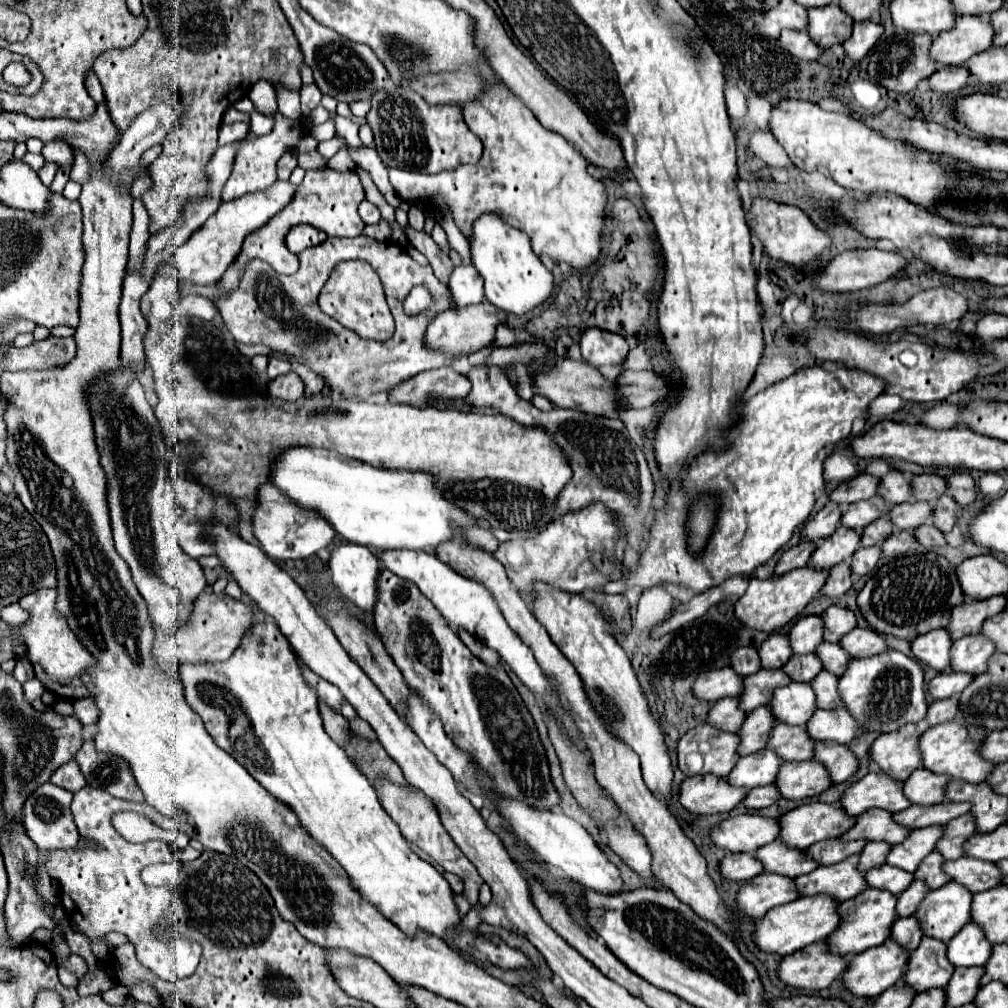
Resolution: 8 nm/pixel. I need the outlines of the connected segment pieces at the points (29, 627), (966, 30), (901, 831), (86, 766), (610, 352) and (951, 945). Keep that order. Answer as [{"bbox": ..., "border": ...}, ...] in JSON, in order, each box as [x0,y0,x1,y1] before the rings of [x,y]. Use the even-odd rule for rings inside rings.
[{"bbox":[20,588,96,698],"border":[[[42,588],[24,596],[22,608],[30,612],[30,620],[20,628],[20,634],[26,642],[26,656],[34,666],[36,678],[44,682],[50,692],[62,698],[92,696],[82,682],[82,674],[96,664],[96,658],[80,644],[66,618],[56,610],[56,588]]]},{"bbox":[930,16,994,66],"border":[[[958,16],[956,26],[932,40],[930,58],[942,66],[962,66],[968,58],[992,46],[994,30],[986,18]]]},{"bbox":[840,810,910,844],"border":[[[866,810],[864,814],[856,816],[854,826],[840,836],[840,840],[872,840],[872,842],[888,842],[900,844],[908,836],[910,828],[900,826],[894,822],[892,814],[886,810]]]},{"bbox":[74,740,144,802],"border":[[[86,740],[84,746],[76,752],[74,760],[80,764],[80,770],[90,786],[102,788],[116,798],[144,802],[142,792],[132,778],[128,762],[114,758],[114,754],[100,754],[94,746],[94,740]]]},{"bbox":[580,328,628,366],"border":[[[586,328],[580,336],[582,358],[592,366],[622,364],[628,354],[628,342],[624,336],[600,328]]]},{"bbox":[946,922,992,968],"border":[[[968,922],[948,944],[946,944],[946,958],[952,966],[970,968],[970,966],[984,966],[990,958],[992,944],[984,938],[984,932],[974,922]]]}]

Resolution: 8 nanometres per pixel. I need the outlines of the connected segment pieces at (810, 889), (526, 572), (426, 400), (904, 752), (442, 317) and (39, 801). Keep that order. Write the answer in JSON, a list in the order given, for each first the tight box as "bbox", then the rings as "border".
[{"bbox":[794,854,868,902],"border":[[[854,854],[852,858],[846,858],[832,866],[818,866],[816,870],[794,880],[796,890],[800,896],[828,894],[836,902],[854,898],[856,894],[868,888],[864,874],[858,872],[856,864],[858,864],[858,856]]]},{"bbox":[492,504,626,596],"border":[[[592,504],[556,518],[534,538],[502,542],[492,556],[506,568],[510,582],[528,596],[532,596],[534,580],[580,594],[586,588],[604,584],[610,580],[610,574],[620,574],[625,547],[626,531],[616,522],[616,516],[606,506]]]},{"bbox":[388,366,470,406],"border":[[[450,366],[438,370],[420,372],[408,382],[398,384],[388,390],[388,398],[398,404],[414,404],[414,406],[440,406],[440,402],[450,402],[456,398],[466,398],[470,392],[470,382],[466,376],[456,374]]]},{"bbox":[870,724,922,782],"border":[[[906,724],[900,730],[882,734],[870,746],[870,760],[876,762],[878,772],[904,782],[916,768],[922,766],[918,752],[918,730],[914,724]]]},{"bbox":[426,302,506,354],"border":[[[480,302],[476,306],[466,308],[454,308],[440,312],[434,322],[426,330],[426,342],[430,348],[436,348],[446,354],[472,354],[480,348],[490,346],[496,340],[496,328],[506,322],[506,312],[498,310],[490,302]]]},{"bbox":[24,782,78,852],"border":[[[50,782],[38,786],[30,796],[28,800],[24,802],[24,826],[26,826],[26,832],[30,836],[30,840],[38,846],[38,850],[46,852],[46,850],[56,850],[56,848],[62,848],[62,850],[68,850],[68,848],[74,848],[78,844],[78,830],[76,830],[76,824],[74,824],[74,818],[72,818],[72,812],[70,812],[70,802],[72,802],[72,794],[64,788],[58,788]]]}]

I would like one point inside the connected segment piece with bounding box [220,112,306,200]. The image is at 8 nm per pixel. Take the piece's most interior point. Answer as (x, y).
(254, 166)

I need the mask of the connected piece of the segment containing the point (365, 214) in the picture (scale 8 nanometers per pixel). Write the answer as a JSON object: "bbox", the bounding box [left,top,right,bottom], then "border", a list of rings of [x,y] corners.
{"bbox":[360,200,381,224],"border":[[[364,200],[364,202],[360,204],[360,216],[362,216],[362,220],[364,220],[366,224],[378,224],[381,219],[380,210],[378,210],[372,202],[368,202],[368,200]]]}

